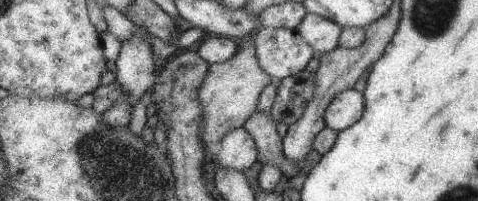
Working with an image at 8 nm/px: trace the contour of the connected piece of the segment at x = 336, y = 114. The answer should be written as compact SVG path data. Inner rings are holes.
M353 88L340 92L329 102L324 112L325 124L341 132L357 122L365 110L364 94Z

